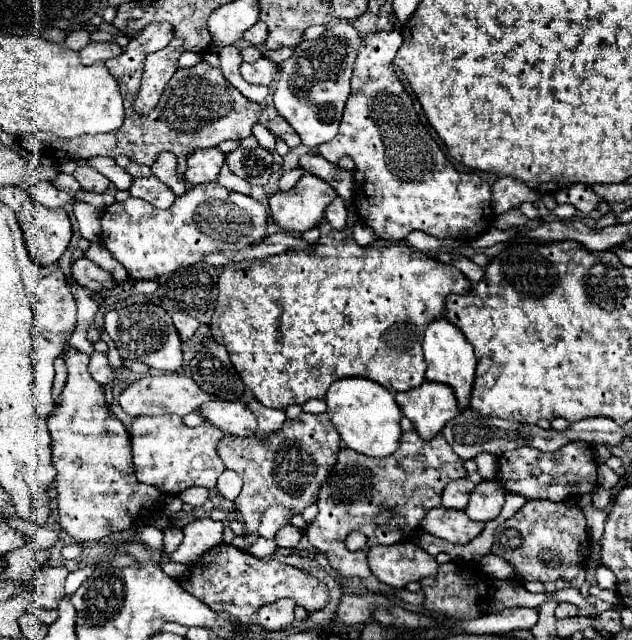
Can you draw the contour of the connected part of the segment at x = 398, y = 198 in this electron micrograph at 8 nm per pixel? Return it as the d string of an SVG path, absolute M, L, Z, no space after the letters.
M380 30L362 36L350 80L352 92L344 108L340 130L332 142L318 148L318 154L332 164L336 164L342 156L350 156L354 160L354 206L358 220L370 226L382 240L402 242L404 236L412 230L422 230L434 238L478 238L494 224L494 212L490 208L490 186L480 180L478 174L458 172L446 160L444 152L434 142L426 126L418 120L414 102L404 90L392 64L400 44L402 34L398 30Z

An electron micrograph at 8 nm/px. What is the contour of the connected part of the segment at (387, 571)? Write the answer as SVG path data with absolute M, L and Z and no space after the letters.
M412 542L372 546L368 562L372 574L390 588L404 588L408 582L418 582L438 572L436 560Z

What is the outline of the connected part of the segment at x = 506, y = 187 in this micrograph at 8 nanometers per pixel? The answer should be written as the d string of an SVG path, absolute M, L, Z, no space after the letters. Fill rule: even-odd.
M498 178L492 186L492 204L496 214L504 214L510 208L518 208L522 202L538 202L540 194L524 186L520 180L512 178Z

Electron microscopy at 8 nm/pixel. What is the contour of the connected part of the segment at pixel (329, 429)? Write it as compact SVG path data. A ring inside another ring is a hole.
M302 412L294 420L286 420L284 426L270 434L268 438L232 438L224 436L218 442L218 456L228 470L234 470L242 476L244 486L240 496L234 500L238 512L244 518L248 536L236 536L232 544L236 548L248 548L258 538L260 516L268 506L280 504L294 512L302 512L306 506L314 504L320 492L320 486L326 482L328 472L336 464L336 454L340 450L340 436L328 420L326 414L306 414Z

